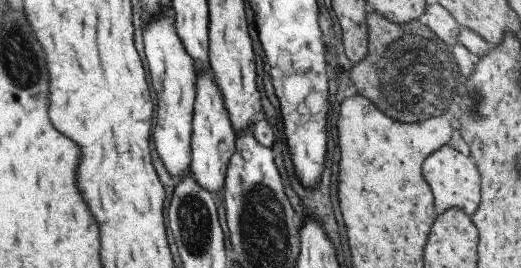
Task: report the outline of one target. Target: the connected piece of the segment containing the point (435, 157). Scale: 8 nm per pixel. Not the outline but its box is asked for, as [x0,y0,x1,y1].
[422,145,481,218]

